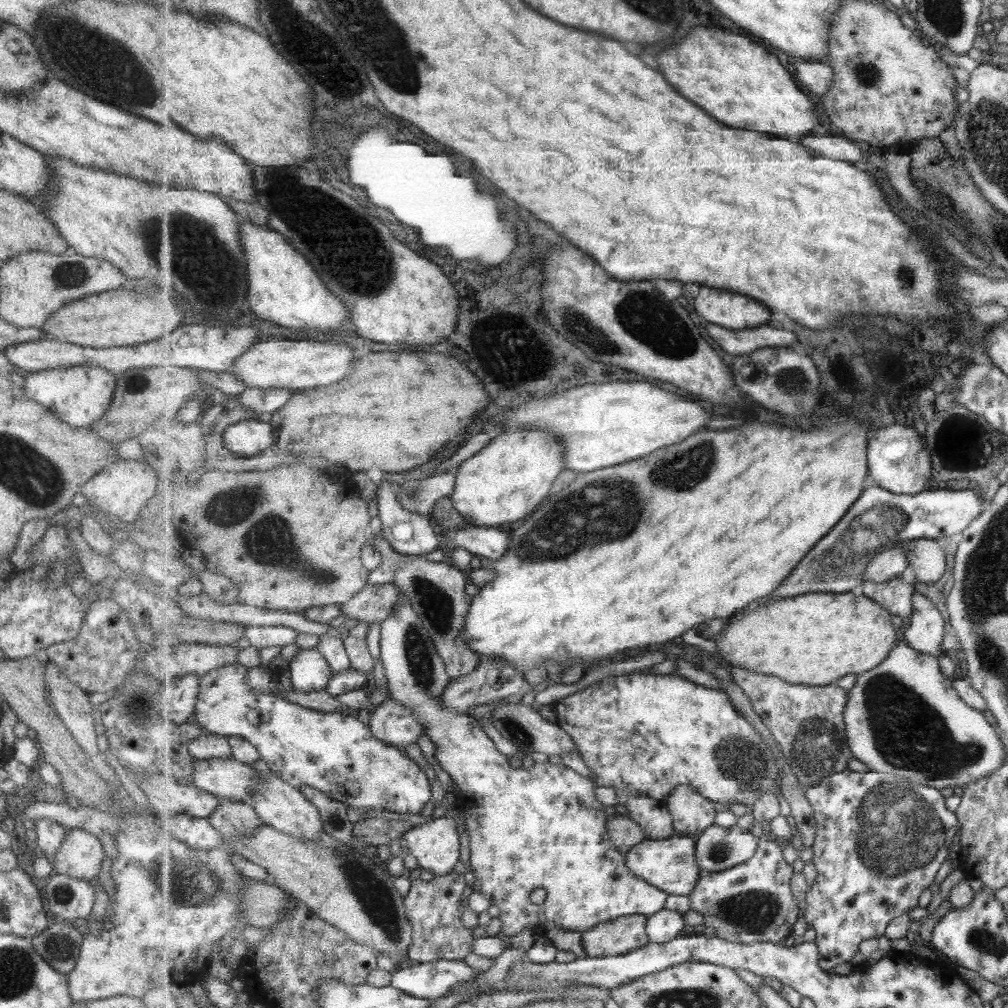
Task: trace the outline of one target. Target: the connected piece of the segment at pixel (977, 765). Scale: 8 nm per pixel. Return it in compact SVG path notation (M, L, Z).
M903 640L897 645L897 648L889 654L887 660L873 668L871 672L865 672L865 674L857 676L856 683L853 688L848 691L848 706L845 707L844 721L845 724L847 724L848 743L849 748L852 749L852 756L865 764L869 771L892 773L897 777L909 780L911 783L929 785L935 789L953 789L954 787L964 789L967 784L977 782L976 780L978 778L988 775L991 771L997 770L1000 764L1003 763L1005 756L1003 742L1000 740L996 729L987 723L987 720L983 717L983 713L965 704L960 692L957 692L957 689L954 687L956 679L957 674L948 677L941 672L941 666L939 666L939 660L937 660L936 657L923 654L923 652L911 648L911 646L908 646L905 640Z

